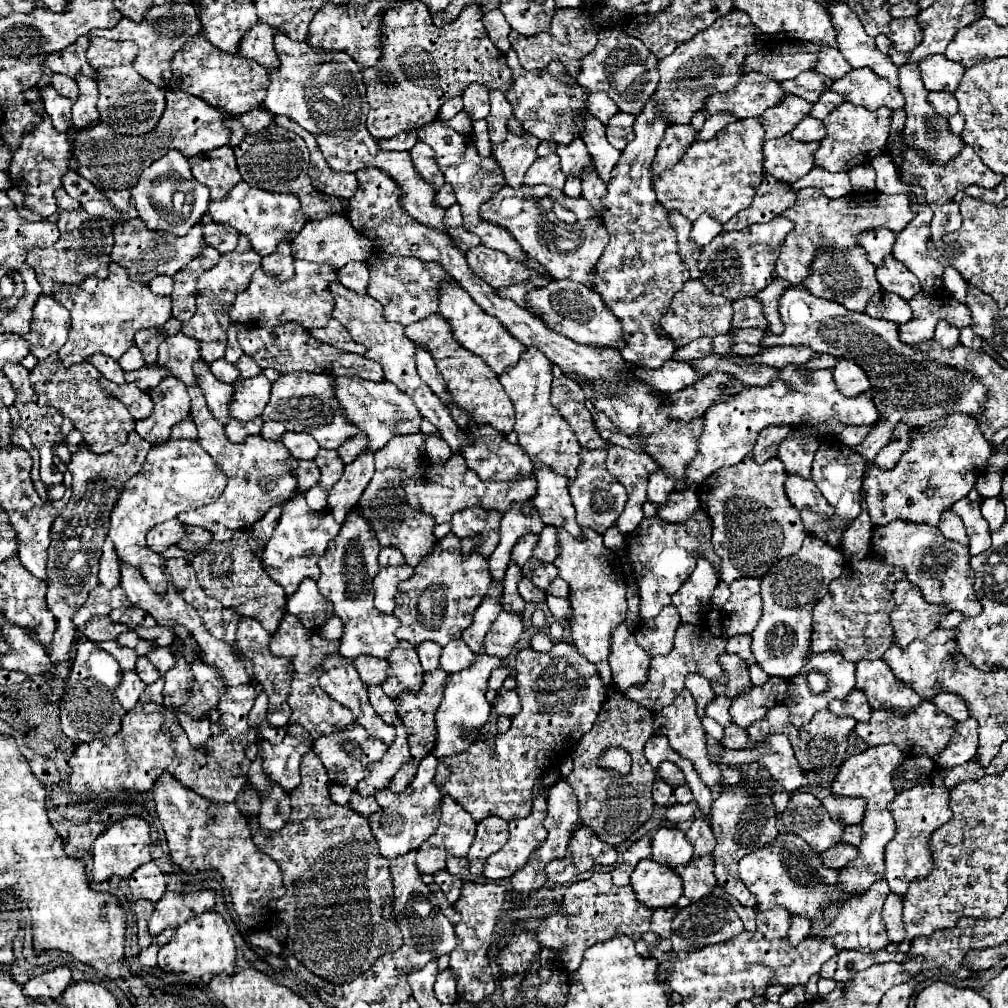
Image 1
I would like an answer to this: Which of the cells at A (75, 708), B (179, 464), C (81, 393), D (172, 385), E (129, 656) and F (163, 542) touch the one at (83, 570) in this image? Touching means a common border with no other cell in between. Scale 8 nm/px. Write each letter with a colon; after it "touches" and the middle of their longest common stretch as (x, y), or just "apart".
A: touches (64, 684)
B: touches (128, 479)
C: touches (108, 451)
D: touches (143, 438)
E: apart
F: apart

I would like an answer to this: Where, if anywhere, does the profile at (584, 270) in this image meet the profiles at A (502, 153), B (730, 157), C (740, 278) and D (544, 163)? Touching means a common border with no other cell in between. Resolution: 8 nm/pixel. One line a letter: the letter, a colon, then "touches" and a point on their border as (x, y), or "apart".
A: touches (512, 187)
B: apart
C: apart
D: touches (539, 184)

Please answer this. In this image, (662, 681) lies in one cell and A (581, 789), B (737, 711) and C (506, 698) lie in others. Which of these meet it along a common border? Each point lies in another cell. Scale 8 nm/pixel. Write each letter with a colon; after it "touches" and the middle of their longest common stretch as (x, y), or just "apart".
A: touches (638, 704)
B: apart
C: apart

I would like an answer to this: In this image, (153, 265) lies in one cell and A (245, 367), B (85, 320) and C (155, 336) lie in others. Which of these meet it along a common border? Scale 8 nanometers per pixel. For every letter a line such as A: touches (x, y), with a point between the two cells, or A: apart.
A: apart
B: touches (128, 275)
C: apart

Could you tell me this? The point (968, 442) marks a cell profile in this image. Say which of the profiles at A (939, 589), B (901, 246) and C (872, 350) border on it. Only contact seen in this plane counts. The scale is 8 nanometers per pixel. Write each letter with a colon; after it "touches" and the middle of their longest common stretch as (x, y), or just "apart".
A: touches (907, 521)
B: apart
C: touches (948, 415)

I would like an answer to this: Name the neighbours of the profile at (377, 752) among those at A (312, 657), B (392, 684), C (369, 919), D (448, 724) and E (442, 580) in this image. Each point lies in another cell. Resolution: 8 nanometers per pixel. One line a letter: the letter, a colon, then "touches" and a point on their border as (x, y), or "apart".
A: touches (334, 731)
B: apart
C: touches (321, 761)
D: apart
E: apart

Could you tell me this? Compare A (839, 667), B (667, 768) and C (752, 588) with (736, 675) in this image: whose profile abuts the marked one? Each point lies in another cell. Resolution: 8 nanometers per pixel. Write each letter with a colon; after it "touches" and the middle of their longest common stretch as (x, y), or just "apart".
A: apart
B: apart
C: apart

